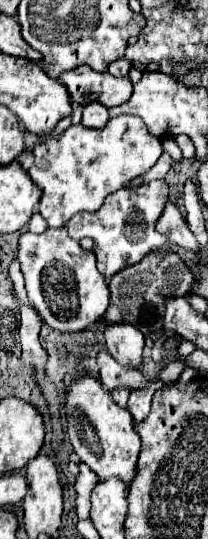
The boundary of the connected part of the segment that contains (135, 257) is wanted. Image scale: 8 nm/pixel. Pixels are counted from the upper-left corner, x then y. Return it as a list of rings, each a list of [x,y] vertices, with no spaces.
[[[163,179],[141,183],[137,187],[121,187],[119,191],[107,195],[99,211],[79,213],[71,217],[71,221],[67,223],[67,231],[69,237],[73,239],[91,237],[95,241],[93,251],[97,255],[97,269],[109,279],[117,271],[141,261],[141,257],[147,253],[179,251],[167,245],[167,241],[163,241],[163,235],[155,231],[155,223],[161,217],[167,201],[169,201],[169,185]]]

